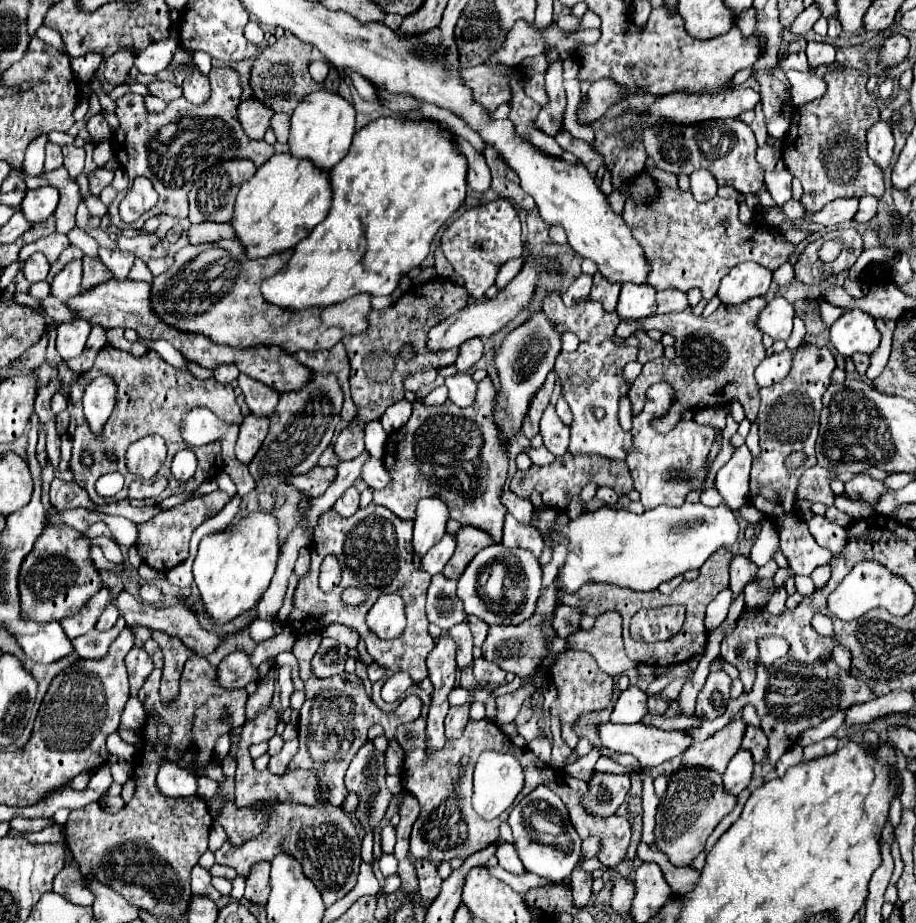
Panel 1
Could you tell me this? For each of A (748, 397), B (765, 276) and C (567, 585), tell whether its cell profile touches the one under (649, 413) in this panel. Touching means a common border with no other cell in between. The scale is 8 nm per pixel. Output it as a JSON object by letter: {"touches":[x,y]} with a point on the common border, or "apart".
{"A":{"touches":[645,394]},"B":"apart","C":{"touches":[665,504]}}

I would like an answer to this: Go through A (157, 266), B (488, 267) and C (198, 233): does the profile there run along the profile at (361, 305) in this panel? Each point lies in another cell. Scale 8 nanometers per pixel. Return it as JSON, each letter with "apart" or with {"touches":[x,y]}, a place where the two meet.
{"A":{"touches":[167,269]},"B":"apart","C":{"touches":[212,242]}}

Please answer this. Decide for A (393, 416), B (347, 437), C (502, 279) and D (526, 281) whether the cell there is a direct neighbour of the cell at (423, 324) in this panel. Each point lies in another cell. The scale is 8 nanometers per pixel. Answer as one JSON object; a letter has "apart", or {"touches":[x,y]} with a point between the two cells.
{"A":{"touches":[389,406]},"B":{"touches":[357,423]},"C":"apart","D":{"touches":[433,325]}}

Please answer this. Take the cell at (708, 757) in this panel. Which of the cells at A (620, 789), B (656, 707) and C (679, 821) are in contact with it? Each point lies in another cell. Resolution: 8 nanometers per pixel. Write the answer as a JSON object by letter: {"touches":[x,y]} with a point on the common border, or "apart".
{"A":"apart","B":"apart","C":{"touches":[702,767]}}

